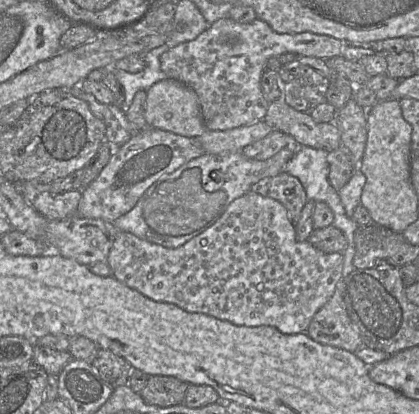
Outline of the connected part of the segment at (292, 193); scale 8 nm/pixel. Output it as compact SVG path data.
M285 172L261 179L251 186L250 192L272 198L283 204L293 224L298 222L302 209L308 201L301 182Z

